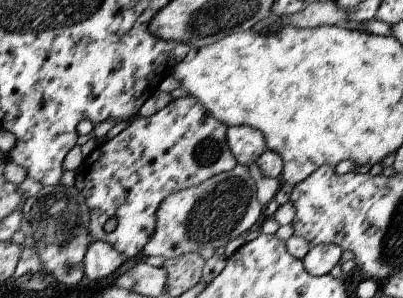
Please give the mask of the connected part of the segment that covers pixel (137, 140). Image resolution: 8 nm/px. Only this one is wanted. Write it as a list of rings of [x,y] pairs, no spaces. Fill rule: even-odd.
[[[188,96],[172,100],[151,117],[137,116],[121,134],[99,144],[75,171],[74,185],[86,199],[90,211],[88,230],[93,240],[111,244],[125,261],[137,257],[154,236],[157,212],[165,198],[238,166],[228,148],[227,136],[228,127],[207,115],[204,107]],[[112,218],[117,220],[117,228],[113,232],[105,232],[105,223]]]

